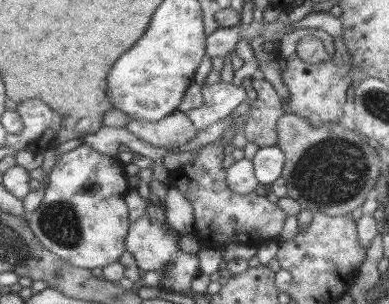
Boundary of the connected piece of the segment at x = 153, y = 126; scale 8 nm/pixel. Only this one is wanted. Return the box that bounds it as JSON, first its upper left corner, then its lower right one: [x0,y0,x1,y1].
[126,110,198,149]

